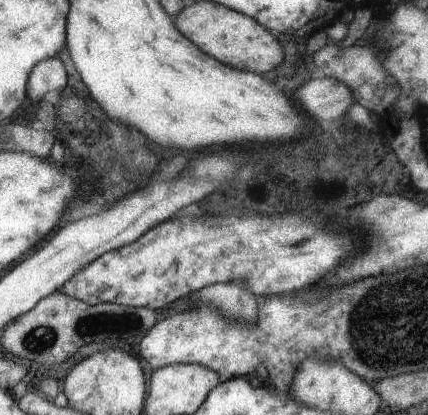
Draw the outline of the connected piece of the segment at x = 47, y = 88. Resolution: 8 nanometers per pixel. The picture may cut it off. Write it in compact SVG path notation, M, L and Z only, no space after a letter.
M50 58L46 62L40 62L34 68L34 74L28 82L28 98L32 102L40 102L50 91L62 90L66 86L69 77L65 66L58 58Z

